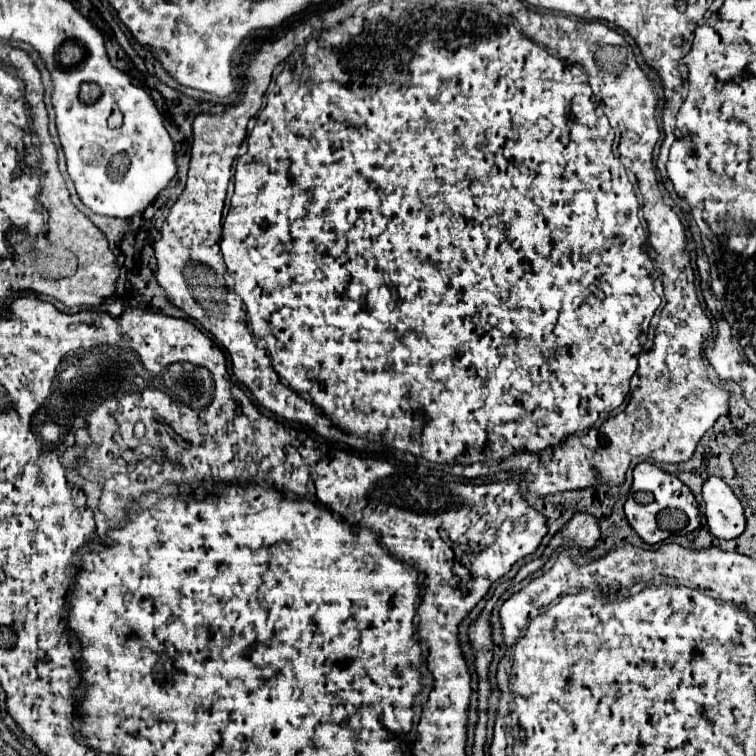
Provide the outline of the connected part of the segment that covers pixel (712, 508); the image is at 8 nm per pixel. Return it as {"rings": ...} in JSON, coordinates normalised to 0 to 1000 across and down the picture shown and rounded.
{"rings":[[[937,632],[929,646],[929,677],[937,688],[939,706],[947,712],[976,712],[987,698],[984,672],[952,632]]]}

